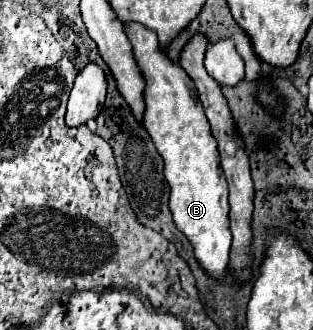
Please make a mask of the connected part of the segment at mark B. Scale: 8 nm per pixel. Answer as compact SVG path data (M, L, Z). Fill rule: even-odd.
M123 23L123 29L133 45L133 57L141 75L147 81L143 91L143 125L165 159L165 179L171 187L169 209L173 213L173 221L193 243L195 257L201 267L219 279L225 275L231 249L227 181L219 165L217 143L209 131L209 121L199 103L197 89L183 67L167 57L155 31L139 23Z

